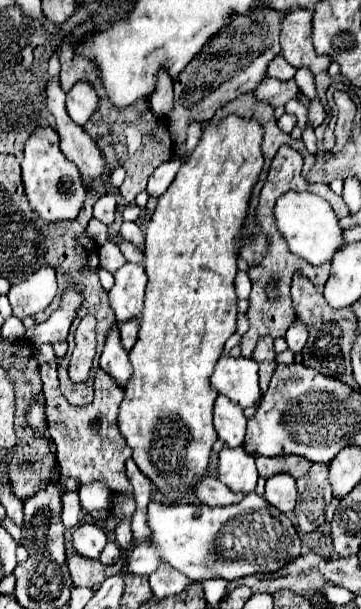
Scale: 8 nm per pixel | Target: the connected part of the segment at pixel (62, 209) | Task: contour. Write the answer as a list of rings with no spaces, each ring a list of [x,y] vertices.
[[[40,128],[26,140],[22,160],[22,180],[30,206],[40,214],[44,222],[74,220],[86,198],[86,188],[80,182],[78,168],[60,152],[58,136],[52,128]]]

